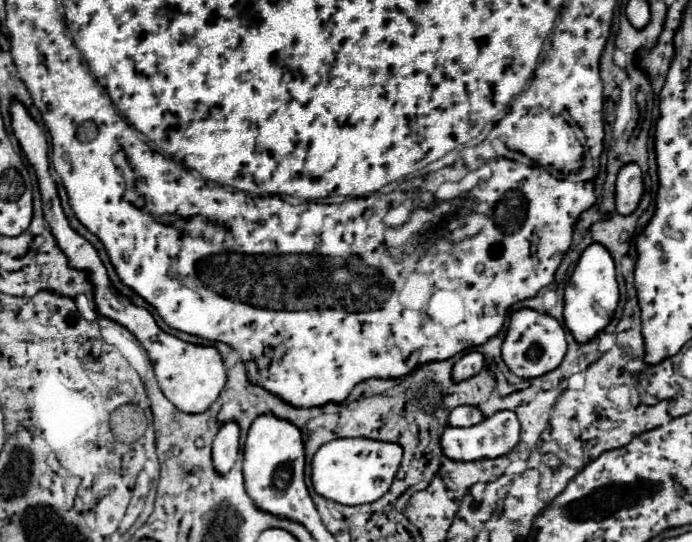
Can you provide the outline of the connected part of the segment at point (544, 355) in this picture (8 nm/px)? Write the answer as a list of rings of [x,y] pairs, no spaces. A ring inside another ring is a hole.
[[[521,309],[513,313],[505,341],[503,341],[503,361],[505,365],[519,377],[541,377],[563,361],[567,353],[565,331],[561,323],[545,313],[537,313],[533,309]]]

